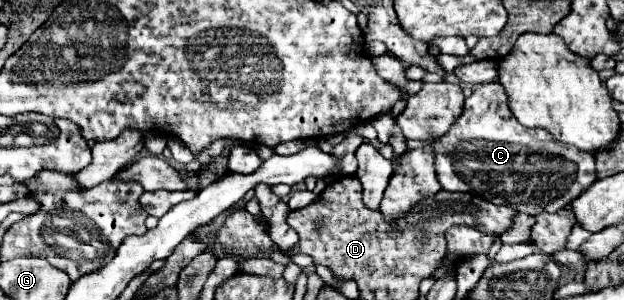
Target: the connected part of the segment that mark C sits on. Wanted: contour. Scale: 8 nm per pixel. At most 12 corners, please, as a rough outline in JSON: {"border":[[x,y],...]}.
{"border":[[499,82],[433,140],[441,188],[557,212],[595,154],[541,154]]}

